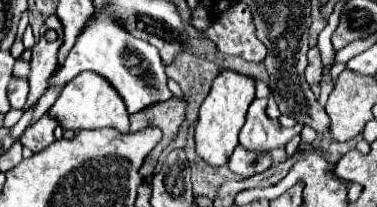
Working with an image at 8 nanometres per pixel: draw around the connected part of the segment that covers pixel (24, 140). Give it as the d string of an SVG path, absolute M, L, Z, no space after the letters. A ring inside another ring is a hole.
M45 113L37 123L29 125L23 135L21 135L21 145L29 147L33 153L39 153L41 149L45 149L51 141L55 141L55 127L57 127L57 119L51 113Z

